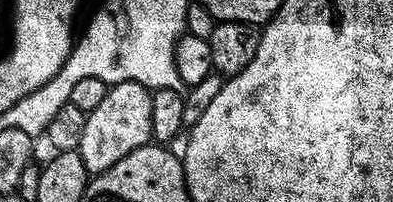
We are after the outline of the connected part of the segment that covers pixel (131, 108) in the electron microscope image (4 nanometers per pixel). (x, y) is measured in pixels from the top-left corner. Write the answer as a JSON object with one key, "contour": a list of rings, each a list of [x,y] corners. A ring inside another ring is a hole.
{"contour":[[[117,82],[105,89],[98,108],[87,111],[84,115],[84,127],[78,147],[82,164],[86,164],[89,175],[95,176],[114,168],[118,160],[130,156],[130,152],[153,141],[151,103],[152,90],[137,82]]]}

